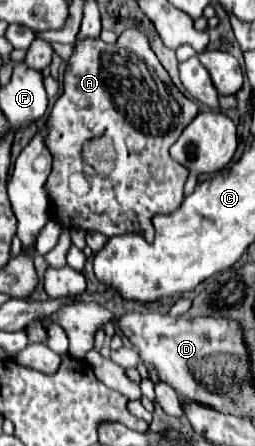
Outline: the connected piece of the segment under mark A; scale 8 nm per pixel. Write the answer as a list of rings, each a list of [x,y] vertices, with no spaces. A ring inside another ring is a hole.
[[[127,28],[115,44],[105,44],[103,40],[85,40],[75,44],[75,52],[69,60],[65,72],[63,94],[53,104],[45,126],[47,126],[47,150],[53,156],[53,168],[47,178],[47,196],[51,200],[51,218],[63,228],[79,228],[85,232],[101,232],[107,238],[121,234],[141,234],[147,242],[153,240],[153,216],[169,214],[183,202],[183,186],[189,170],[175,162],[169,154],[171,144],[179,138],[179,132],[197,116],[199,108],[195,100],[189,100],[179,92],[179,88],[169,78],[167,70],[157,60],[149,46],[147,36],[139,28]],[[109,136],[115,146],[115,166],[107,174],[95,172],[89,164],[85,166],[81,150],[85,140]],[[83,174],[89,182],[87,194],[75,194],[69,186],[69,176]]]

